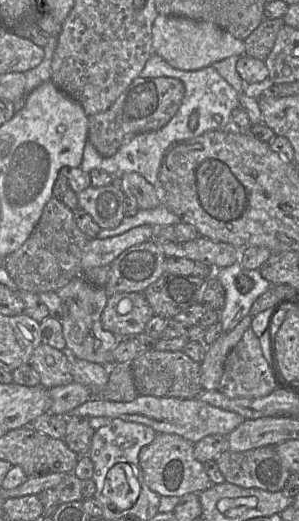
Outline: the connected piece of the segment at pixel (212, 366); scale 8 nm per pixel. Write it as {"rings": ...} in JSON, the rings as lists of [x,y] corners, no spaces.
{"rings":[[[246,315],[234,329],[222,333],[218,339],[206,347],[206,354],[200,363],[200,382],[203,389],[218,389],[226,358],[244,332],[251,327],[252,319],[253,316]]]}

